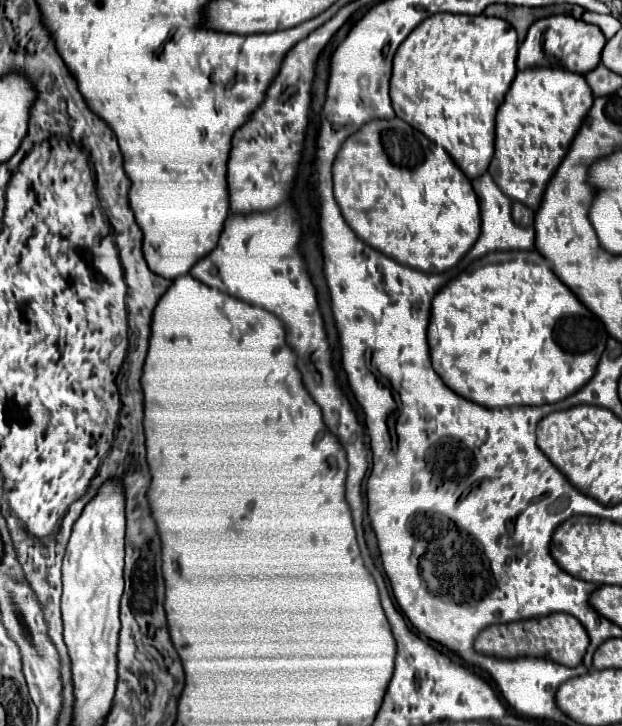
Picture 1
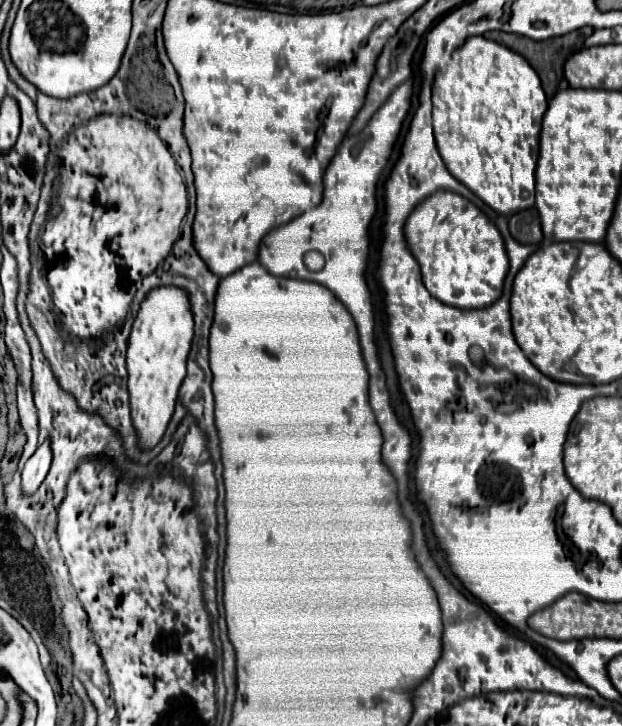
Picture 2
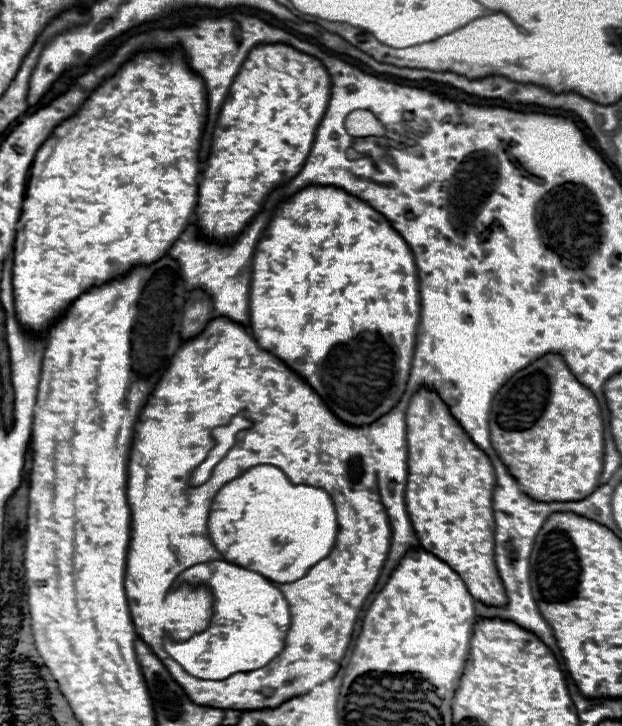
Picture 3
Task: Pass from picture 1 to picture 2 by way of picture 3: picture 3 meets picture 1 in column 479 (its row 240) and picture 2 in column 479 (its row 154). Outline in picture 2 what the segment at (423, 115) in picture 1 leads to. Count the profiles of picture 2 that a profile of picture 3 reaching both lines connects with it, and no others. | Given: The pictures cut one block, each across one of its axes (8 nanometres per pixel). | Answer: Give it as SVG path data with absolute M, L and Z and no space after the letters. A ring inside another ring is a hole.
M484 36L466 38L452 58L438 68L432 84L434 138L448 172L498 214L512 216L532 208L540 124L546 108L548 100L540 78L526 58Z

